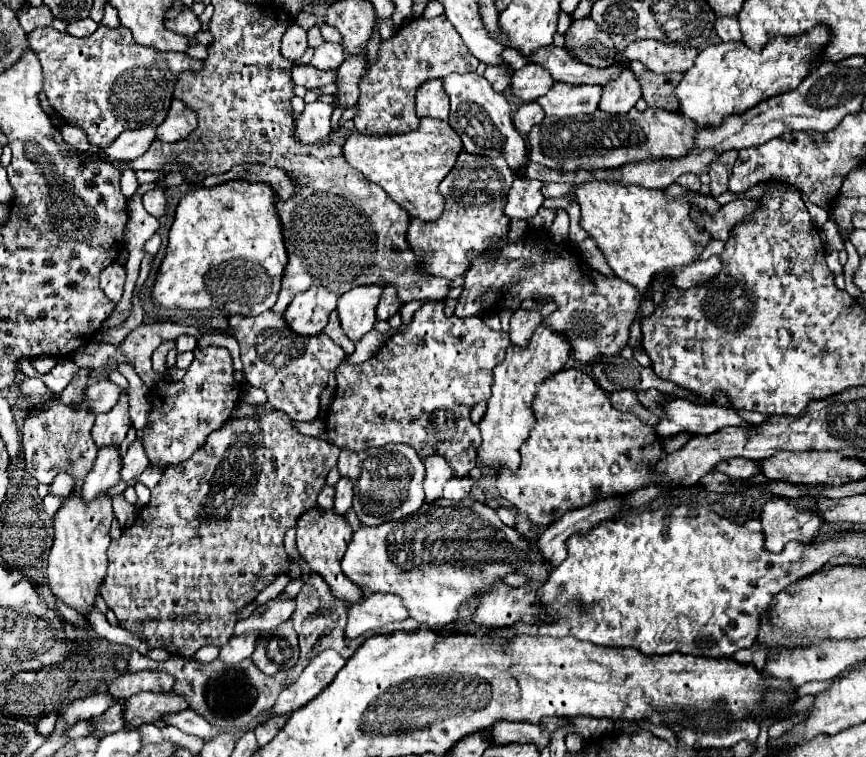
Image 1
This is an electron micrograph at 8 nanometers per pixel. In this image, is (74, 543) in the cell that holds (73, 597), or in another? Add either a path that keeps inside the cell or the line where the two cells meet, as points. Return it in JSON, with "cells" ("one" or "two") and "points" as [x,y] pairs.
{"cells":"one","points":[[74,571]]}

